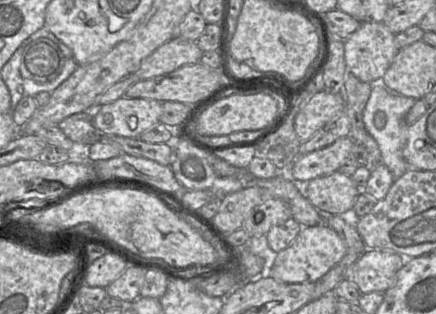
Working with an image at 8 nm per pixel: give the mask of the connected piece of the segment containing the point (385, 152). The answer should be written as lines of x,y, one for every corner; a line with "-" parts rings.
376,83
372,85
370,97
363,112
365,128
377,142
381,152
382,163
387,166
395,180
410,169
403,155
403,149
408,139
408,128
410,126
407,125
405,116
415,102
414,98
403,96
389,90
381,83

